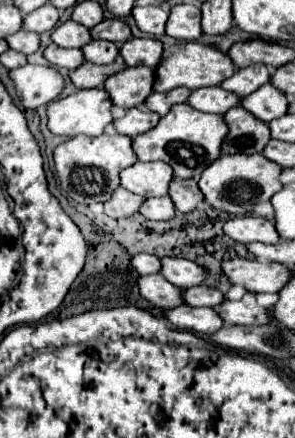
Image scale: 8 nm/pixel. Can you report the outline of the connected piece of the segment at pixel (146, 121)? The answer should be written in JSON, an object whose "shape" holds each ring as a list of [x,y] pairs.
{"shape":[[[134,107],[134,109],[128,109],[128,113],[122,119],[116,119],[114,127],[122,135],[136,137],[140,133],[150,131],[158,121],[160,121],[158,113],[154,113],[154,111],[146,109],[146,107]]]}

